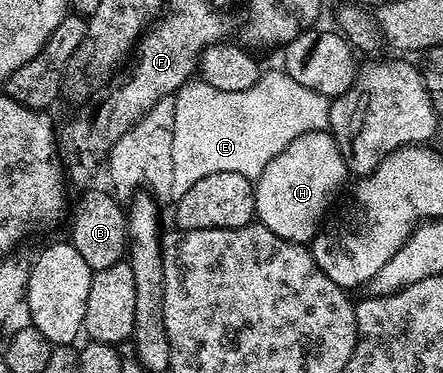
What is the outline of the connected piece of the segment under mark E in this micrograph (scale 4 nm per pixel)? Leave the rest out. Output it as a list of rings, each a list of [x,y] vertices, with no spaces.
[[[277,69],[262,72],[247,91],[219,91],[200,79],[190,79],[177,90],[172,140],[172,190],[176,198],[187,195],[189,188],[199,179],[219,171],[235,171],[256,179],[267,163],[271,163],[271,159],[275,159],[275,155],[282,153],[299,135],[328,130],[330,98],[319,95],[319,91],[311,91],[311,87],[303,87],[303,83],[295,83],[289,73]]]

